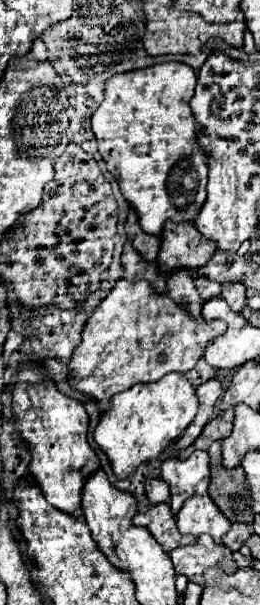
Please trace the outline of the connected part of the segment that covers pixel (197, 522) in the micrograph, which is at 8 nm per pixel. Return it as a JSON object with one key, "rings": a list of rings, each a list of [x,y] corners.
{"rings":[[[209,494],[191,496],[177,514],[177,528],[181,534],[209,534],[217,544],[221,544],[221,536],[231,528],[231,522],[225,514],[215,506]]]}

